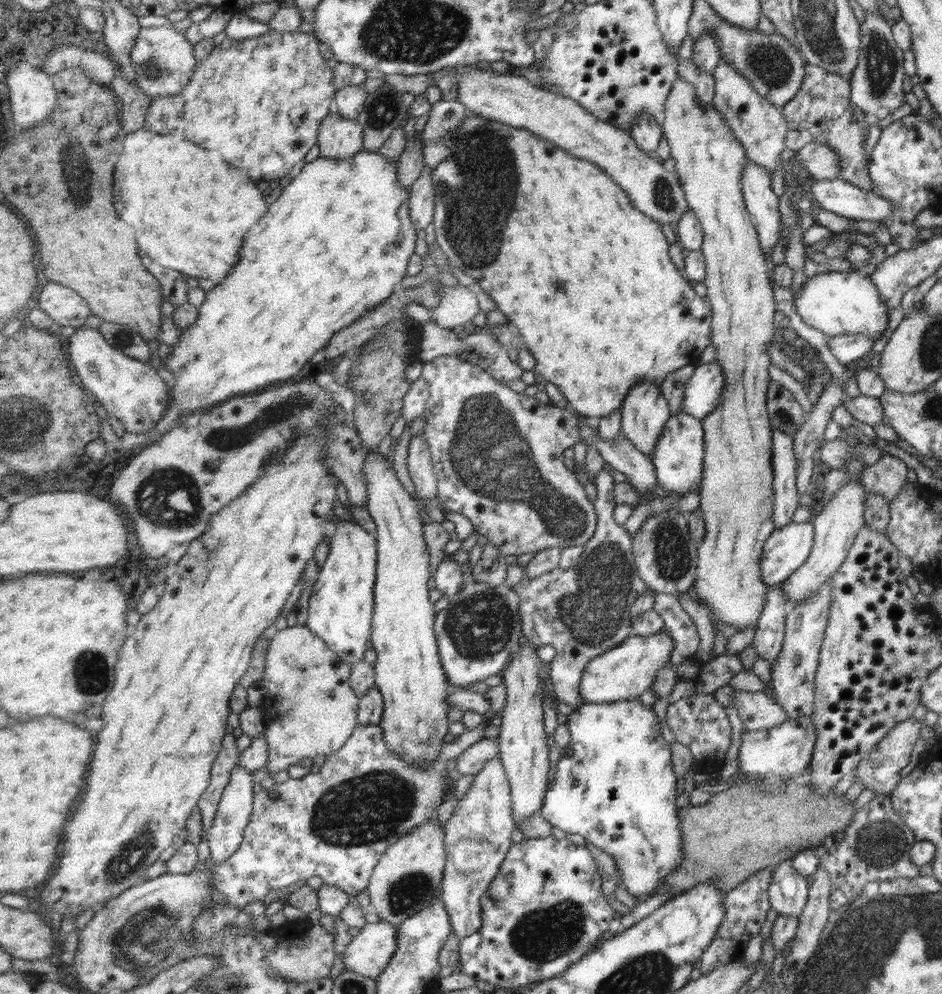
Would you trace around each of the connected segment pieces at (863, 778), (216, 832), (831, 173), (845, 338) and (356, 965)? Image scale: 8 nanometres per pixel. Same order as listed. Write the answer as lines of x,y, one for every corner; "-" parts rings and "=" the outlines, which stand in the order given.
907,718
890,728
887,734
867,753
867,756
857,763
853,781
862,782
863,786
871,789
876,795
890,798
890,794
900,779
900,770
909,764
911,751
916,740
920,737
923,727
923,721
=
237,765
232,770
231,780
224,790
217,814
214,820
214,825
208,831
208,843
212,852
212,862
215,865
224,863
231,858
239,845
242,844
246,837
247,825
250,824
252,814
254,813
254,794
252,774
244,769
241,765
=
811,141
794,151
793,160
796,160
815,181
834,179
840,169
835,151
816,141
=
862,334
831,336
826,340
827,348
842,365
851,365
851,361
871,352
871,339
=
386,921
367,923
343,952
346,970
378,978
397,950
397,937
397,927

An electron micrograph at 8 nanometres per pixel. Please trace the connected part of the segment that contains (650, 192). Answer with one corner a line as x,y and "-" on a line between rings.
455,67
451,72
459,75
457,101
463,103
471,113
484,119
507,123
513,128
527,130
547,142
553,142
576,157
597,163
606,170
615,182
630,194
631,202
643,214
659,224
678,224
691,208
675,170
663,168
663,162
650,155
635,143
629,132
614,128
590,114
575,100
533,86
527,78
497,74
491,69
477,70
474,67

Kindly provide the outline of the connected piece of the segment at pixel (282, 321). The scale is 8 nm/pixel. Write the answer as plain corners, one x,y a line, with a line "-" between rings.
363,149
347,160
320,156
313,162
306,163
299,175
283,188
281,195
271,204
267,216
247,232
238,265
235,265
213,290
206,291
207,300
198,307
198,319
184,329
179,342
175,345
175,350
166,358
165,368
172,373
175,384
170,390
172,399
164,414
169,414
173,410
178,414
187,414
205,406
216,407
235,396
247,396
259,388
264,389
265,386
275,382
281,385
293,376
297,376
307,362
318,359
334,334
359,321
392,296
395,286
408,275
408,264
415,252
415,246
417,246
417,230
411,219
410,189
398,182
398,162
391,162
388,156
383,156
377,150

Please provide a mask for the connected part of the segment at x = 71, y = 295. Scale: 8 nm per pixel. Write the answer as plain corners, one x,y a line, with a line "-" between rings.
49,281
37,294
37,306
60,326
77,329
92,315
89,303
76,290

